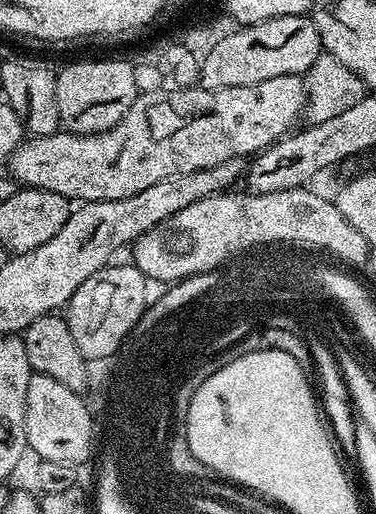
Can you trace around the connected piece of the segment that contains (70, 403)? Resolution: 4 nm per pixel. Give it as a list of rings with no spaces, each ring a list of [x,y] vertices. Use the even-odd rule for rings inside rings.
[[[30,373],[27,384],[27,400],[25,401],[25,440],[30,451],[37,453],[38,459],[46,458],[56,462],[72,462],[74,464],[85,464],[94,457],[94,420],[89,414],[86,399],[80,394],[71,392],[64,384],[59,384],[46,374]]]

